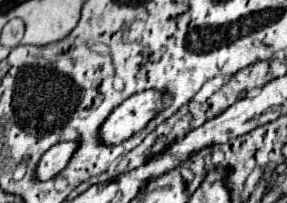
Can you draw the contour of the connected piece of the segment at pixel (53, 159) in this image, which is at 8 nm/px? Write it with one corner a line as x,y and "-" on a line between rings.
62,140
56,146
52,146
38,162
36,166
36,178
38,180
50,180
56,174
60,174
64,170
64,166
68,164
70,156
76,150
76,142
74,140

